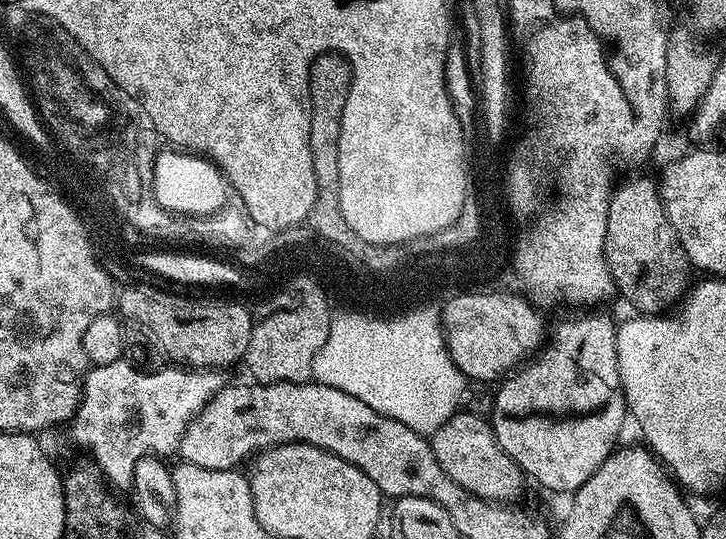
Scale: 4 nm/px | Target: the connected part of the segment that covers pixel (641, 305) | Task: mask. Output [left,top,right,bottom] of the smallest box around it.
[604,179,690,315]

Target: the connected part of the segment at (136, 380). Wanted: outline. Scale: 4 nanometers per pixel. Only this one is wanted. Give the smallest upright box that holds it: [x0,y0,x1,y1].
[70,359,220,480]

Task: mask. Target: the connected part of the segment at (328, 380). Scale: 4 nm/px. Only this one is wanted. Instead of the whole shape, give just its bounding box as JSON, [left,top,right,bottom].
[312,313,466,438]

